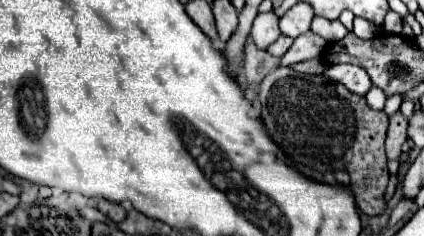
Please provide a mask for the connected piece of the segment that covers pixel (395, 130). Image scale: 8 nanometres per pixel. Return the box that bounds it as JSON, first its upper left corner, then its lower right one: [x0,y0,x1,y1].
[386,112,408,160]

